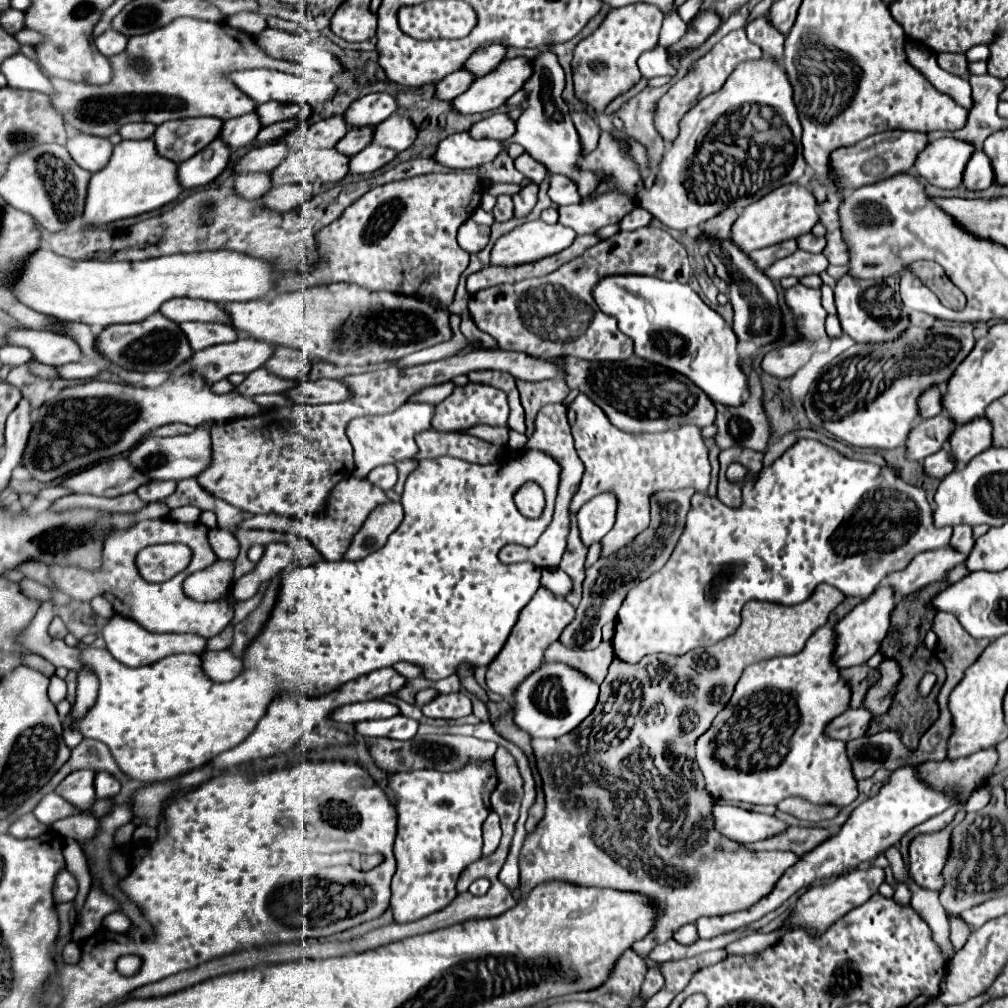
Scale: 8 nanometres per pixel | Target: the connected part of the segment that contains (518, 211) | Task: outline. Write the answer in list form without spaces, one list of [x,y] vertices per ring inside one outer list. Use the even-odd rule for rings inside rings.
[[[529,182],[527,186],[523,186],[517,194],[513,194],[513,202],[515,202],[515,218],[525,218],[533,206],[537,204],[537,184]]]

